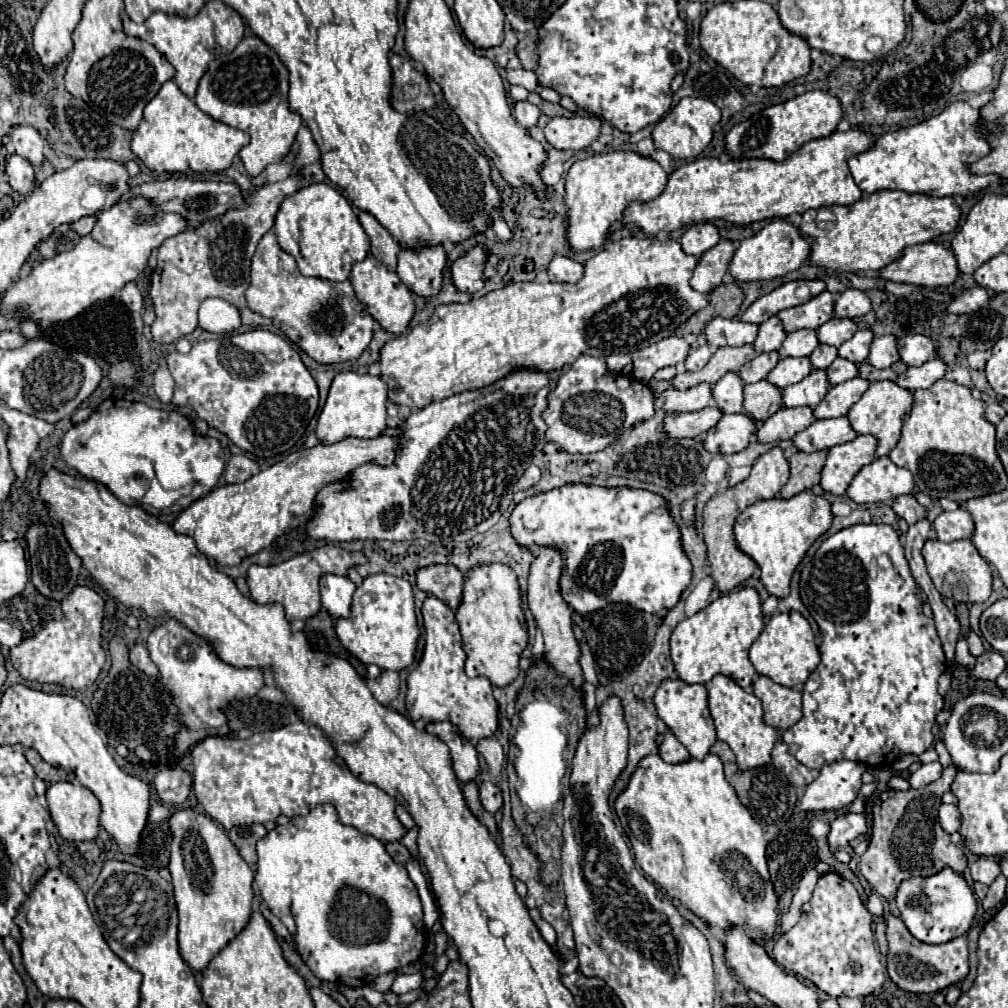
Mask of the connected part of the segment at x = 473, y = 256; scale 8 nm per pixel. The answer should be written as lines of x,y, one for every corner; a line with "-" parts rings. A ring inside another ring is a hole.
474,245
466,255
458,257
450,265
450,279
456,285
458,291
462,293
478,293
484,289
488,277
486,277
486,267
488,267
488,251
486,245

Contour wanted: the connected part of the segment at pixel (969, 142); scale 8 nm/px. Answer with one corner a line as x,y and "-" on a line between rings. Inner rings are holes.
956,101
940,115
922,121
920,125
890,131
880,135
874,145
848,159
848,169
854,183
864,193
880,189
898,189
904,193
922,193
928,197
966,197
988,187
992,181
1000,181
996,175
972,175
968,165
988,155
988,141
978,135
976,129
978,109
972,109
964,101

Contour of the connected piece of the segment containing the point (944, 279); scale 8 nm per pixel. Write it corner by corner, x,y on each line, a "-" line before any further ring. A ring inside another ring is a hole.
920,243
906,247
904,253
882,267
878,275
886,281
910,283
918,287
940,287
950,285
958,277
956,257
940,243

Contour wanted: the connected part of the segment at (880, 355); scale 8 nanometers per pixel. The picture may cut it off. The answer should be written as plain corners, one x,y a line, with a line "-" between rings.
886,335
886,337
878,337
872,341
870,347
870,355
868,355
868,363
876,369
888,369
890,365
894,365
898,361
898,353
896,353
896,337
894,335

